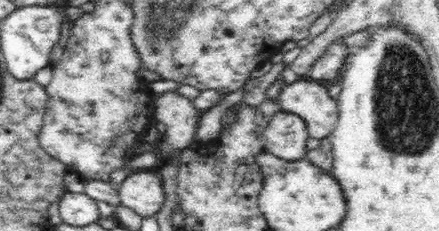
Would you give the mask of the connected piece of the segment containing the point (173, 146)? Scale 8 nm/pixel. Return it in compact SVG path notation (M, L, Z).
M177 90L153 95L152 105L152 120L169 128L165 132L167 138L159 146L159 152L163 152L165 158L171 158L171 152L183 150L193 142L201 112L193 105L193 100Z

